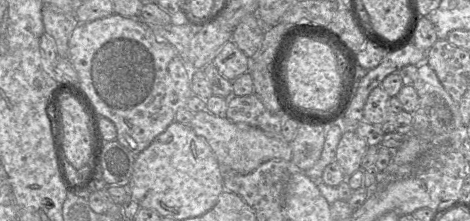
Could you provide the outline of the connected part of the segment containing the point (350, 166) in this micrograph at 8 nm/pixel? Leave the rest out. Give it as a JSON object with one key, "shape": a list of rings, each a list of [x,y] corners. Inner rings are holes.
{"shape":[[[345,128],[337,146],[335,161],[346,177],[361,169],[361,162],[367,148],[368,144],[357,135],[354,128]]]}

